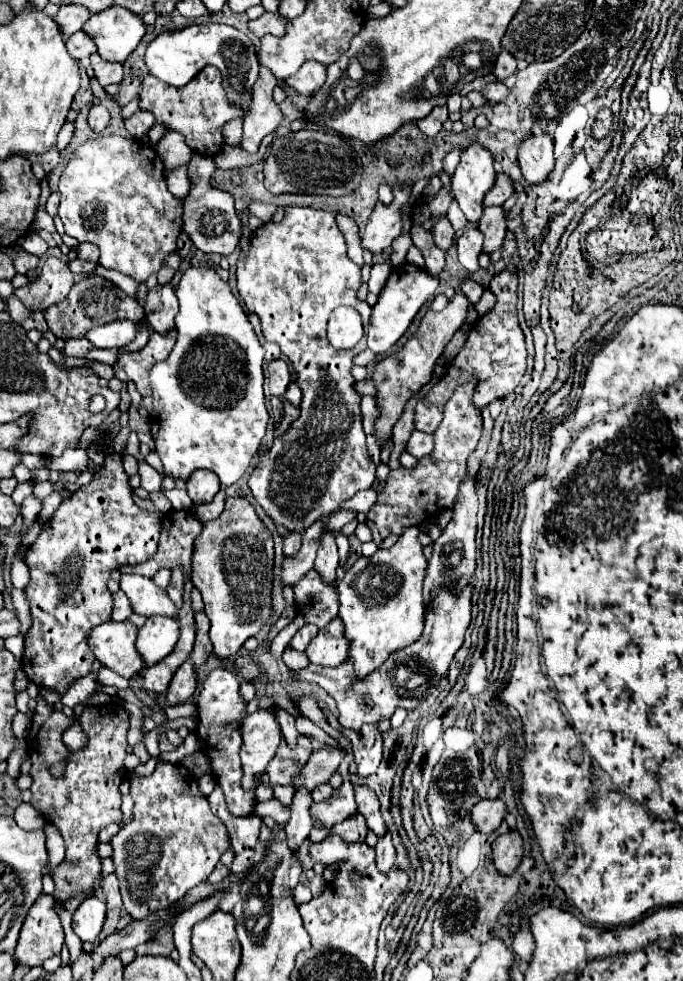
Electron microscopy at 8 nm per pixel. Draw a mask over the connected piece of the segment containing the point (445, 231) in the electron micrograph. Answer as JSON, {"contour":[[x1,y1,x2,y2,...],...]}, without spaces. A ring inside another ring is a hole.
{"contour":[[443,217,435,227,433,227,433,237,435,237,435,243,439,249,443,251,449,251,453,247,453,241,455,241,455,231,451,227,451,223]]}

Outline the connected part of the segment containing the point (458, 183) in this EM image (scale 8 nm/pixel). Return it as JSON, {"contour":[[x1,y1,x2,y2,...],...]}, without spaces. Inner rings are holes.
{"contour":[[469,145,453,173,453,197,467,221,477,223,483,217,483,199,495,185,495,167,491,153,481,145]]}

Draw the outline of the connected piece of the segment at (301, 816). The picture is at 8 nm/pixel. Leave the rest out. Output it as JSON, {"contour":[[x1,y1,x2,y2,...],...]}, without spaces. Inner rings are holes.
{"contour":[[303,785,297,787,293,803,291,803,291,819,285,823,289,847,293,847,295,851,309,837,313,829,311,827,311,805,313,805,311,791,307,791]]}

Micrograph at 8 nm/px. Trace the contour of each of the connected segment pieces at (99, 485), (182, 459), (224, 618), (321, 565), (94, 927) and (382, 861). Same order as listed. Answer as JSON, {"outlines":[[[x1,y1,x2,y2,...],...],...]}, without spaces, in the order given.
{"outlines":[[[117,453,106,456,101,470,95,472,91,483,82,486,77,493,73,493,59,505,59,509,47,523,49,527,41,529,37,541,25,553,25,563,31,571,25,593,31,607,33,625,25,635,25,655,21,663,31,683,63,695,75,679,91,673,95,655,91,653,91,647,87,643,89,633,97,625,111,621,113,599,107,589,109,575,123,565,141,563,157,551,157,541,161,533,159,515,159,511,147,511,133,503,129,477,124,470,121,455]],[[189,267,175,293,179,297,179,313,175,317,177,343,169,357,151,369,153,411,149,415,149,423,155,453,163,461,165,475,173,481,187,481,193,471,209,469,219,477,221,487,227,487,239,481,249,469,269,423,261,369,265,351,247,319,247,313,231,293,231,287,215,271]],[[227,497,225,511,213,519,203,523,203,531,197,537,193,563,191,563,191,581,201,591,205,613,211,621,211,643,215,647,215,655,219,659,229,659,239,651,239,647,253,635,257,635,273,617,273,535,265,527,265,523,257,517,255,507,245,497]],[[325,535,325,539,321,539,321,547,317,551,313,569,321,575,321,579,325,579,327,585,337,587,337,575,335,575,337,567,339,567,339,555,335,545,335,535]],[[99,897,93,899,85,899,75,915,73,915,73,931,81,941,91,941,95,943,103,925,105,925,105,915,107,915,107,907,105,901,101,901]],[[387,831,379,843,375,845,377,851,377,869,379,871,389,871,391,867,395,867,397,863,397,855,395,855,395,845,391,841,391,831]]]}

